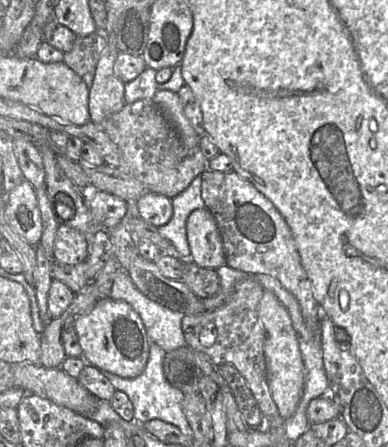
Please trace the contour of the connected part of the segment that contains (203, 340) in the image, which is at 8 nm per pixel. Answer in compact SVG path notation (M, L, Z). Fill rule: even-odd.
M255 276L239 280L227 301L220 307L200 314L183 316L181 328L186 345L206 354L216 366L232 364L245 378L264 417L278 416L272 399L264 356L265 328L258 316L263 288Z

